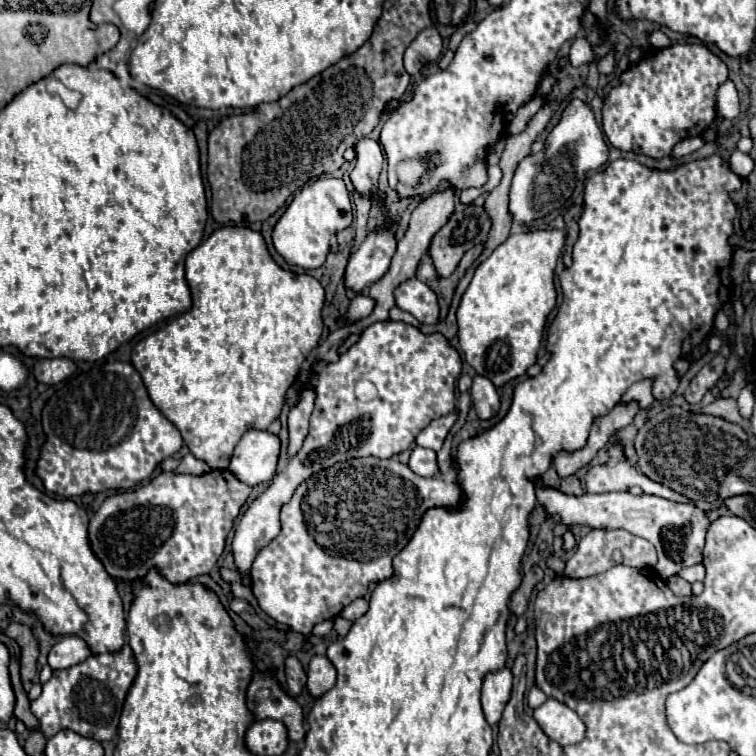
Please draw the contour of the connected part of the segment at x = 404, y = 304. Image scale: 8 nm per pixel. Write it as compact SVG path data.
M415 277L401 283L395 289L395 301L397 301L397 307L411 313L421 323L431 325L431 323L437 323L437 319L439 319L437 295L429 289L429 285L425 285L423 281L419 281Z

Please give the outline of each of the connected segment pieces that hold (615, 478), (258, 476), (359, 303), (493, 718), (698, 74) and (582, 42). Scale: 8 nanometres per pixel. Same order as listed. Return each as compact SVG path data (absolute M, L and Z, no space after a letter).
M613 445L609 455L611 455L609 463L597 465L597 467L587 471L587 475L585 475L587 493L629 491L629 487L639 485L645 493L651 493L651 495L659 495L659 497L673 499L673 501L689 501L683 495L677 495L675 491L671 491L669 487L665 487L657 481L651 481L643 473L639 473L629 461L623 459L623 453L621 453L619 445Z
M247 431L235 447L229 471L247 485L273 479L281 451L281 439L269 431Z
M359 293L359 295L353 297L353 301L351 301L351 305L349 305L347 319L349 319L349 321L359 321L359 319L371 315L373 309L375 309L375 299L371 299L369 295Z
M501 669L497 673L489 673L483 679L483 689L481 689L481 705L483 713L489 725L497 725L501 719L501 713L511 697L511 669Z
M677 43L665 49L645 53L637 63L629 65L619 85L611 89L603 103L603 133L615 149L643 153L647 157L661 158L673 153L673 147L687 139L703 133L717 117L717 89L729 79L727 67L721 59L711 53L704 44Z
M577 37L571 45L571 51L569 51L569 63L577 67L577 65L589 63L593 59L595 59L595 53L593 53L591 43L585 37Z

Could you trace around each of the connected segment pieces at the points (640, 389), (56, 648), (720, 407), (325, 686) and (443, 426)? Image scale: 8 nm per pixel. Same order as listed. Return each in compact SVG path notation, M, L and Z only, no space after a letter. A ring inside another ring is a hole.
M651 379L639 381L635 385L631 385L625 395L623 395L623 403L631 403L631 399L635 399L635 403L639 403L639 409L647 409L655 399L651 395Z
M63 637L59 643L55 643L47 655L47 663L53 671L63 671L67 667L73 667L77 663L83 663L91 653L83 639L79 637Z
M719 397L719 399L715 399L711 405L699 409L699 413L709 413L709 415L715 415L715 417L723 417L723 419L727 419L727 421L731 421L731 423L737 423L737 425L743 423L743 417L739 415L737 401L735 401L735 399Z
M317 655L309 663L307 671L307 691L311 697L321 697L335 685L335 667L323 655Z
M451 413L451 415L447 415L447 417L441 417L441 419L437 419L437 421L431 421L431 423L417 435L415 443L417 443L419 447L427 447L427 449L439 451L441 445L443 445L443 441L445 441L445 437L447 437L447 433L449 433L449 429L451 429L451 425L455 423L455 419L457 419L457 413Z

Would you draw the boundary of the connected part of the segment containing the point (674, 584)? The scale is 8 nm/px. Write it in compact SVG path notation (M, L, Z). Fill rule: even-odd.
M671 577L671 579L667 579L667 585L669 585L669 589L675 593L675 595L691 595L691 583L689 581L685 581L685 579L681 579L681 577Z

